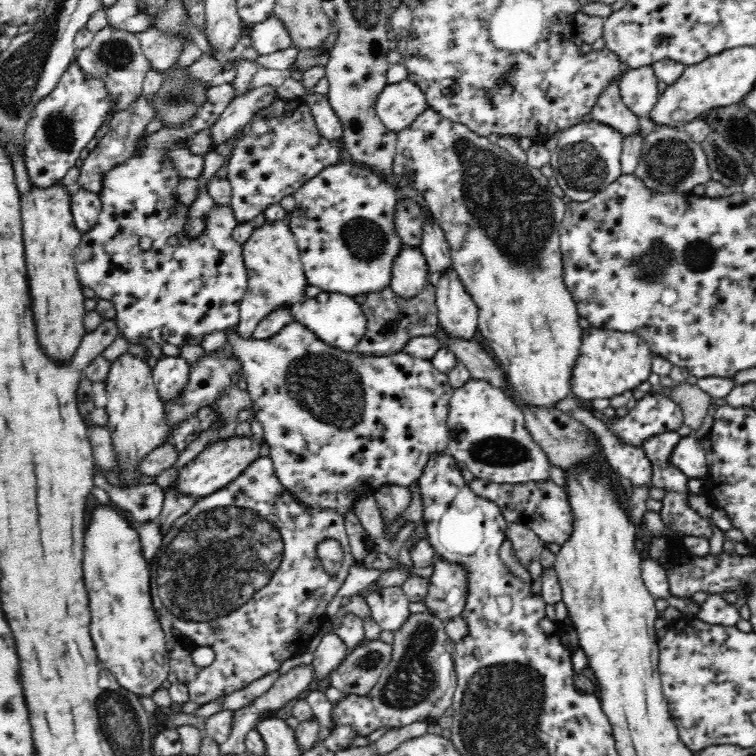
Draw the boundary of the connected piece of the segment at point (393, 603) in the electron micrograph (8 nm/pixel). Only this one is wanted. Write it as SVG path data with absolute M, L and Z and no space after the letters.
M400 587L378 588L368 593L365 596L365 600L369 604L370 616L379 624L381 630L391 630L394 632L410 618L411 612L408 606L411 602Z

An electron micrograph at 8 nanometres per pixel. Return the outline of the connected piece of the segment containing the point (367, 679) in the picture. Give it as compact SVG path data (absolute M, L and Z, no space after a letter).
M380 640L364 642L344 656L329 674L330 684L346 695L366 695L390 662L392 646Z

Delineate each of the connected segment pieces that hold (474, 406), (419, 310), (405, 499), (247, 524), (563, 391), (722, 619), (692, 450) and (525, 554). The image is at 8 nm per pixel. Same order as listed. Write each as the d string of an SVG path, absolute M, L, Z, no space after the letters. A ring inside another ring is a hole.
M471 378L453 391L447 427L446 454L452 455L457 462L464 462L474 477L500 484L549 479L551 462L526 428L520 407L504 391L492 387L490 383Z
M427 283L426 286L424 286L424 290L416 295L417 296L413 298L398 296L390 285L386 286L384 290L380 290L380 292L368 292L368 294L366 294L366 301L361 305L366 315L368 326L355 350L366 356L390 356L395 352L402 351L411 338L422 335L434 335L439 329L435 285Z
M391 484L380 486L373 495L386 525L385 538L393 543L397 540L397 534L392 533L392 530L411 502L410 491L405 486Z
M260 457L254 461L246 470L242 471L236 480L224 485L224 488L216 490L208 496L202 497L188 513L180 516L175 524L163 536L161 548L159 549L153 564L153 582L150 584L151 599L156 611L159 623L163 628L165 641L167 642L167 657L169 658L169 681L171 684L184 684L188 687L190 700L196 704L206 704L223 696L246 688L252 681L258 680L267 674L276 673L283 662L288 658L299 656L310 648L319 631L325 631L330 614L334 607L330 601L338 594L343 586L349 569L353 566L355 559L349 546L348 534L345 530L345 518L338 512L328 508L307 507L280 482L275 475L273 462L270 457ZM324 540L336 540L340 542L343 554L341 570L337 575L330 575L324 570L322 560L318 556L318 546ZM198 647L210 647L216 654L215 660L210 667L199 668L192 661L192 652Z
M428 107L408 128L404 128L403 131L397 133L396 155L392 162L392 175L394 175L394 184L398 185L399 190L422 192L422 196L430 208L430 214L433 214L433 220L444 231L446 241L450 245L453 269L478 308L478 330L484 336L484 340L488 342L490 350L494 352L494 358L502 367L505 376L507 376L509 386L514 388L513 392L515 392L517 400L521 400L523 404L554 407L558 400L566 398L572 393L570 379L572 378L574 363L578 358L578 352L580 352L583 330L578 323L581 316L577 311L577 302L573 301L571 292L564 285L562 255L560 255L557 230L566 211L566 204L562 199L562 194L548 185L548 178L542 174L540 169L532 168L528 162L518 161L509 153L496 145L496 143L490 142L488 137L472 132L472 129L465 124L445 119L438 112Z
M709 594L695 613L695 618L708 624L733 626L744 616L744 612L726 603L718 594Z
M693 435L681 437L680 442L673 448L671 463L691 478L704 478L709 470L704 437L695 438Z
M509 523L505 534L505 539L512 544L516 552L515 556L520 559L520 563L526 566L544 550L544 543L524 523Z

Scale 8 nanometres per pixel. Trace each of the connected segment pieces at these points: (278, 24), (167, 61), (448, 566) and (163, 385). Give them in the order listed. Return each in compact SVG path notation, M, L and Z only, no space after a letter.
M272 16L266 22L252 27L249 36L252 40L252 47L256 49L258 55L268 56L268 54L292 47L289 33L284 24L276 17Z
M155 28L138 33L138 41L151 70L163 73L170 69L183 51L183 40L177 36L165 36Z
M440 558L428 582L430 586L423 602L433 614L445 622L460 616L469 593L466 568Z
M162 355L152 370L152 378L159 397L167 405L181 397L189 382L190 366L183 357L173 358Z

